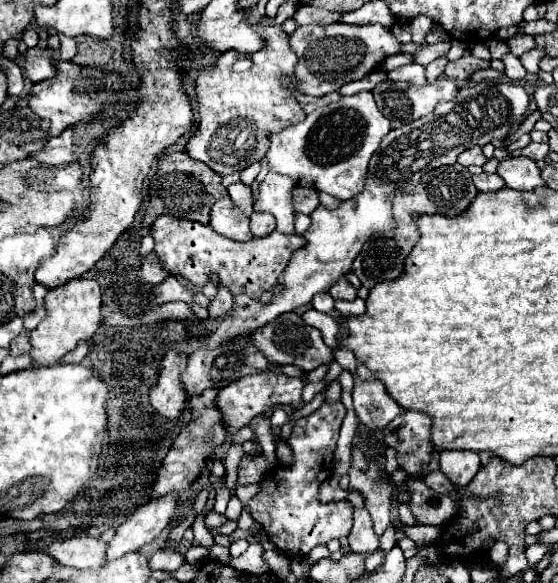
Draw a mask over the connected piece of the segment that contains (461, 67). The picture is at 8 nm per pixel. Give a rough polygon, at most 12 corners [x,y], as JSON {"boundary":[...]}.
{"boundary":[[466,52],[446,64],[444,76],[466,80],[476,70],[490,68],[488,60]]}

